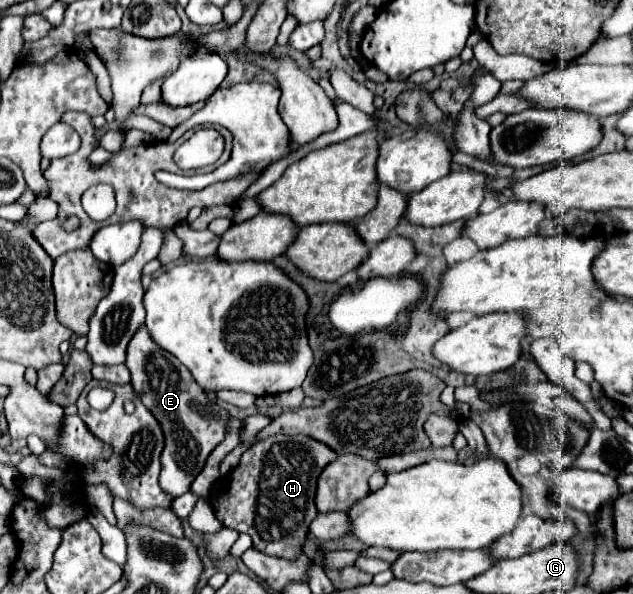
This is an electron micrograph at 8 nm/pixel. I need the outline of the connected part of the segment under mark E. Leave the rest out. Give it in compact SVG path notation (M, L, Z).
M140 327L132 337L126 355L126 367L132 375L132 387L144 407L156 417L164 431L164 451L160 457L160 487L174 499L190 489L194 477L202 471L206 457L212 449L224 441L228 419L232 415L218 403L212 403L206 391L196 383L192 373L168 351L160 349L148 335L146 327Z

